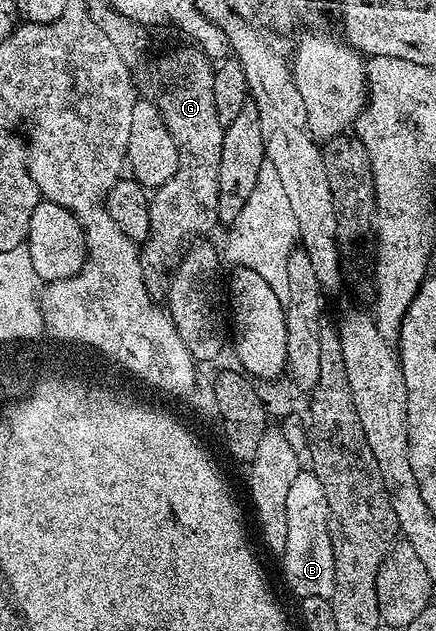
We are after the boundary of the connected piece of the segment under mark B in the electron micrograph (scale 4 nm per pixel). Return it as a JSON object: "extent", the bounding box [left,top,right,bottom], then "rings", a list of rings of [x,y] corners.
{"extent":[280,471,335,598],"rings":[[[311,471],[295,475],[295,483],[291,483],[291,491],[287,494],[287,547],[280,561],[285,581],[298,598],[332,598],[335,591],[335,555],[329,534],[327,495],[323,495],[323,483],[319,483]]]}

